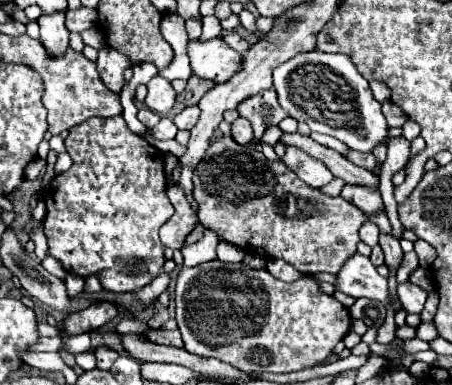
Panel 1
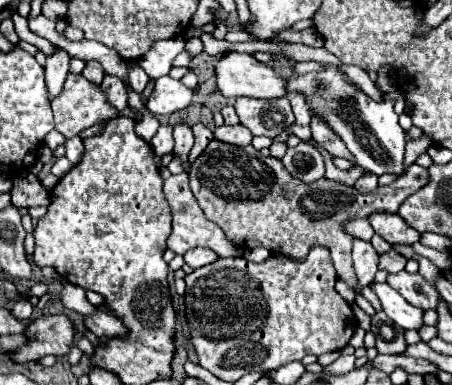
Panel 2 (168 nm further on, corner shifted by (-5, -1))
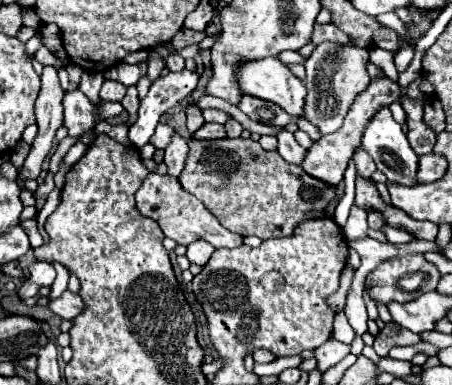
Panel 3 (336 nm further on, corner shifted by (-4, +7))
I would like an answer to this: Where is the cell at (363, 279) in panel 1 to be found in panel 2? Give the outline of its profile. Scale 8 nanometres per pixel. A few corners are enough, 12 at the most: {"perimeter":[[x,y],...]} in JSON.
{"perimeter":[[390,284],[370,288],[382,310],[400,328],[422,326],[422,310],[408,304]]}

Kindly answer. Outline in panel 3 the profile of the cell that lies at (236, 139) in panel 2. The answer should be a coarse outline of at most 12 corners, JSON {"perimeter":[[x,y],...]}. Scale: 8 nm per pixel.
{"perimeter":[[203,124],[195,140],[225,138],[221,124]]}

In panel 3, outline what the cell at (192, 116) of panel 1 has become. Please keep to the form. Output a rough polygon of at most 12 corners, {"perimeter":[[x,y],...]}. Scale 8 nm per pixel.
{"perimeter":[[175,134],[165,148],[167,174],[179,176],[187,142]]}

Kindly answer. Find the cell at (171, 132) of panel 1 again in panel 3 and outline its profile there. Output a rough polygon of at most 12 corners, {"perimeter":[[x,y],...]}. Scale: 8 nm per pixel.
{"perimeter":[[159,124],[151,136],[151,144],[159,150],[165,150],[173,128]]}

